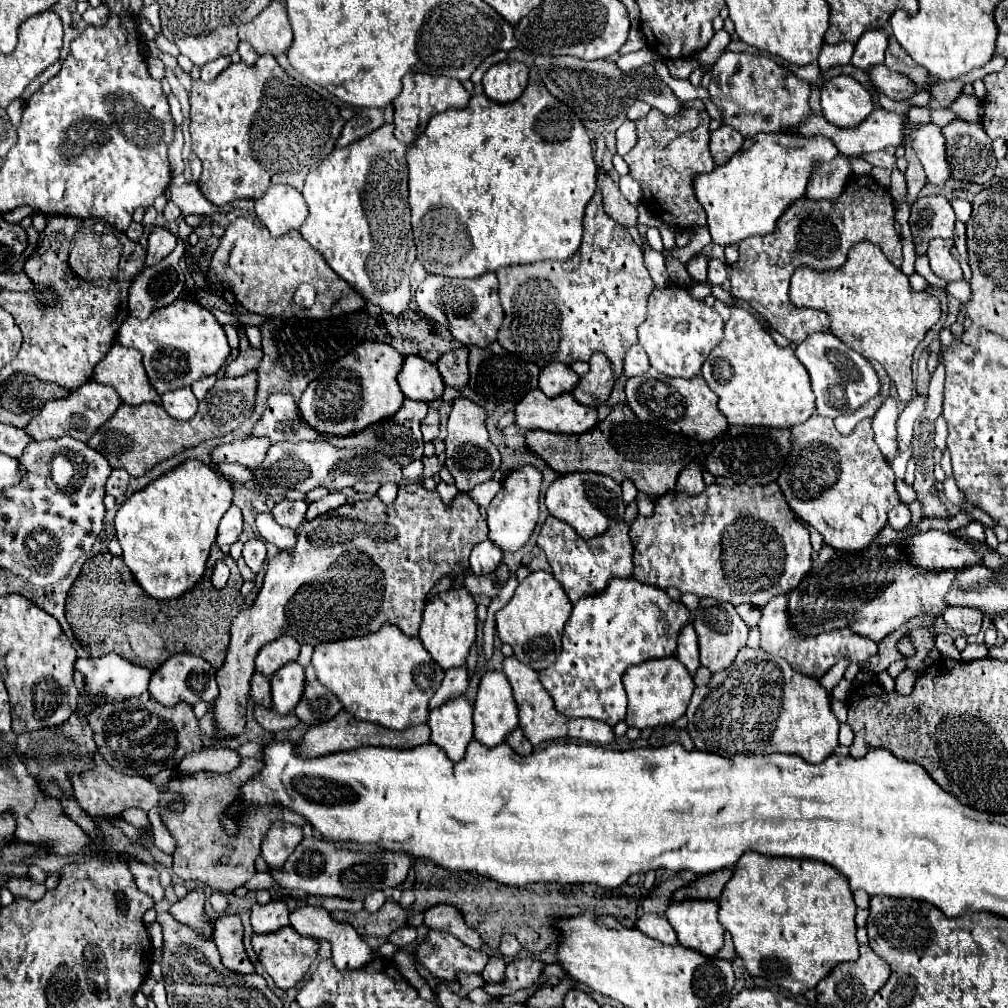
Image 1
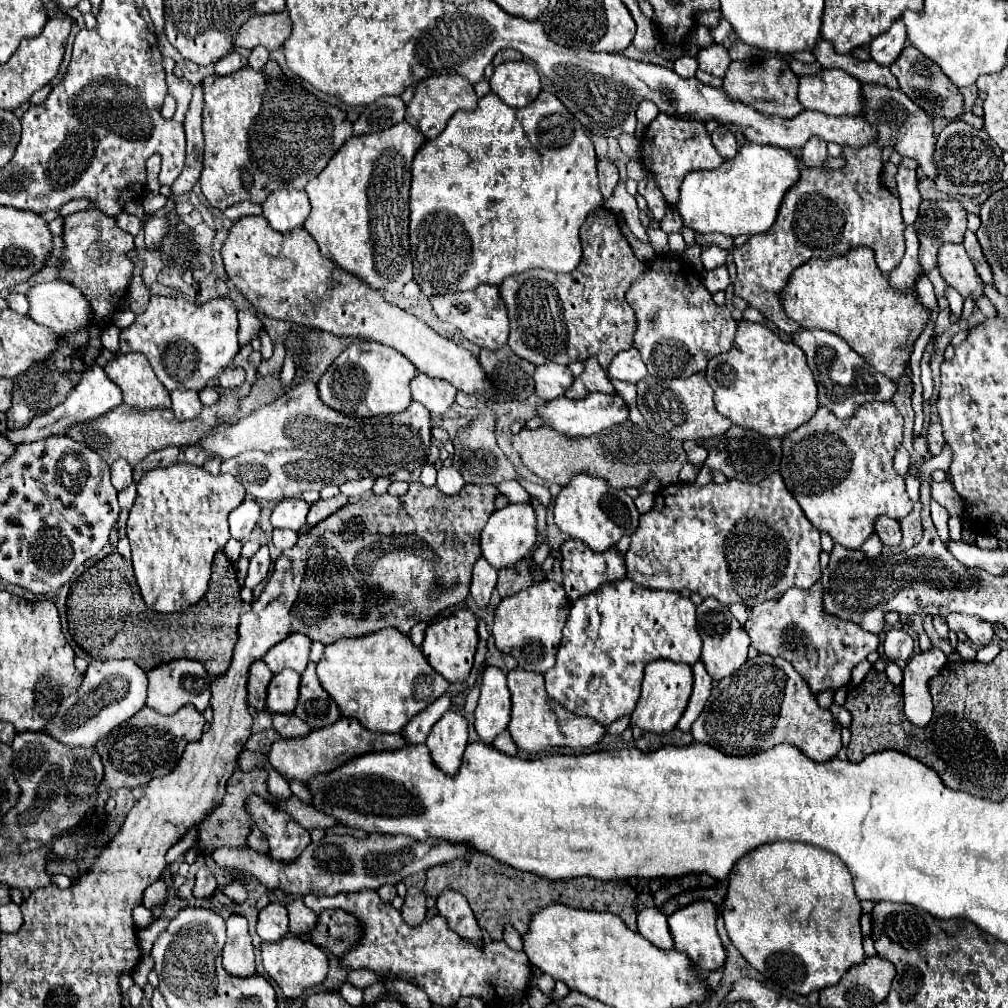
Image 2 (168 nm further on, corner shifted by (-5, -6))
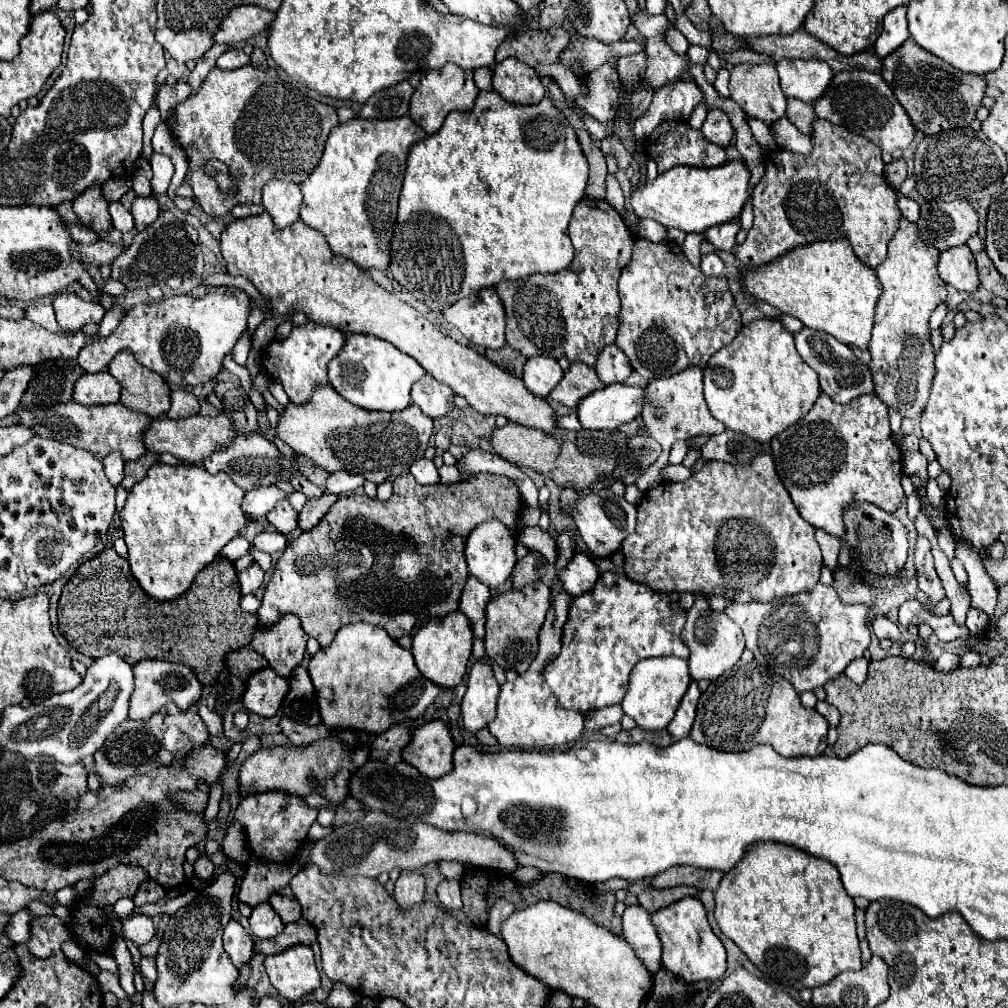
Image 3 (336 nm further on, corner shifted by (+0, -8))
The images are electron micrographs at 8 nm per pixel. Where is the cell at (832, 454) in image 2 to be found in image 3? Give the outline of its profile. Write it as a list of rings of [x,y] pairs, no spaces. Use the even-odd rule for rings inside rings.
[[[820,394],[814,408],[802,418],[802,422],[774,436],[770,448],[772,448],[776,472],[784,482],[800,516],[806,522],[810,522],[814,528],[822,528],[824,532],[840,540],[846,536],[844,508],[848,504],[870,502],[882,508],[884,512],[894,514],[904,498],[904,490],[900,486],[902,454],[892,440],[892,428],[890,428],[886,404],[876,394],[860,396],[850,404],[834,404],[828,396]]]

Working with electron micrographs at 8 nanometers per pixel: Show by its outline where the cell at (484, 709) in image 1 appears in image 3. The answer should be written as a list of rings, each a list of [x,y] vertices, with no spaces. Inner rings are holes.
[[[476,662],[468,676],[468,690],[462,700],[462,722],[470,734],[486,728],[496,718],[500,684],[488,664]]]

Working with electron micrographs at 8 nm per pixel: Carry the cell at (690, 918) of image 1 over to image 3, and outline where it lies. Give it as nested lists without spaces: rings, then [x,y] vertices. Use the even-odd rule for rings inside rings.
[[[698,898],[678,900],[670,908],[662,908],[652,914],[652,922],[662,942],[662,964],[684,982],[694,984],[700,980],[718,980],[726,972],[726,950],[718,936],[712,932],[706,908]]]

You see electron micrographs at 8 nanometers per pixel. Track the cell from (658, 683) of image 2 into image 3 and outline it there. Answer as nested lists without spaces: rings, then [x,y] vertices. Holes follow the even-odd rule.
[[[646,658],[640,660],[630,674],[630,688],[622,702],[626,716],[634,718],[644,730],[664,730],[676,714],[676,708],[690,684],[688,662],[680,658]]]

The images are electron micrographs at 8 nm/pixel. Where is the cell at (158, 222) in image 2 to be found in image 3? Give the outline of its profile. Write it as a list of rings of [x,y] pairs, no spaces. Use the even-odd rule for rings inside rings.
[[[138,196],[138,198],[134,200],[130,212],[132,212],[134,220],[136,220],[136,228],[138,228],[138,230],[144,230],[146,226],[150,226],[150,224],[158,218],[160,208],[158,208],[154,196],[148,196],[148,198]]]

